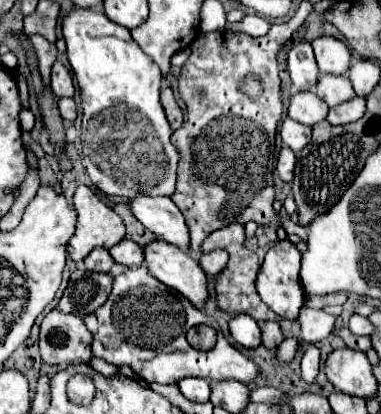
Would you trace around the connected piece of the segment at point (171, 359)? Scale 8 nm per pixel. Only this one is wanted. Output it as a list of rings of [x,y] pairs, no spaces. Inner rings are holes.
[[[145,266],[129,268],[127,272],[115,276],[113,290],[107,302],[95,310],[95,316],[99,320],[99,330],[93,334],[93,358],[101,358],[117,368],[129,366],[141,380],[149,384],[175,384],[183,376],[239,380],[245,384],[257,374],[255,362],[225,340],[213,318],[195,308],[181,292],[155,280]],[[197,324],[207,324],[217,330],[217,344],[207,352],[195,350],[187,342],[187,330]]]

